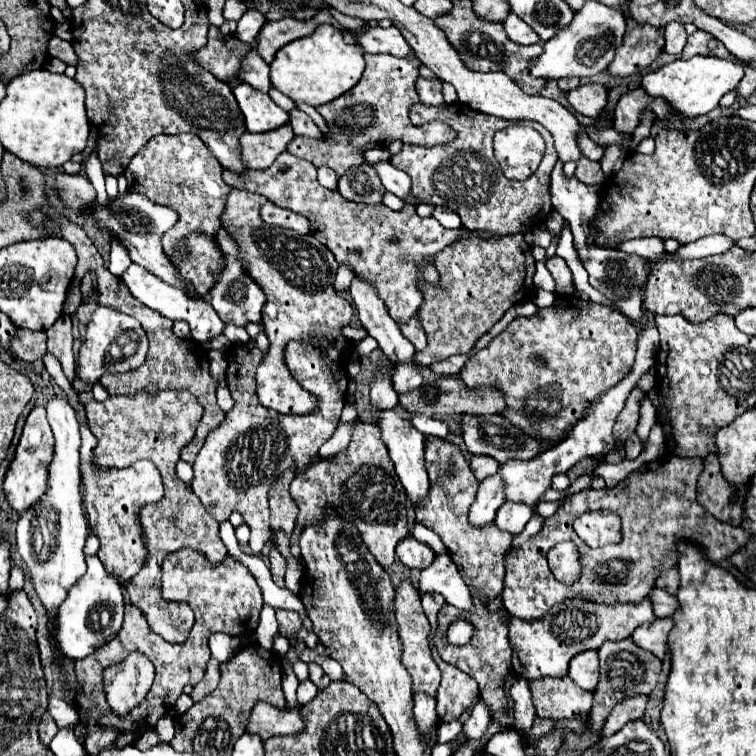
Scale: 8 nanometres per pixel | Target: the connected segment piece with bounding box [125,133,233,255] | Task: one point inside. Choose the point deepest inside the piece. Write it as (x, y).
(178, 171)

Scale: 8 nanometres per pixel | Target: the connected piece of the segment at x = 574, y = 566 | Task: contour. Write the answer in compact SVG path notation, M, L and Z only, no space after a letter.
M565 541L565 543L559 543L555 545L549 555L549 567L553 571L553 575L563 581L563 583L573 583L577 577L579 577L579 557L577 557L577 547L571 543L571 541Z

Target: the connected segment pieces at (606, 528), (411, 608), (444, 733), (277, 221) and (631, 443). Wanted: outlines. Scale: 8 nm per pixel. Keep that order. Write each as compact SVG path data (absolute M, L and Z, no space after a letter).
M607 510L584 513L574 521L573 527L581 541L585 541L589 547L603 547L607 543L621 541L619 517Z
M403 579L395 587L395 615L397 615L397 625L399 625L399 639L403 643L403 665L413 677L413 691L415 693L421 691L421 693L435 697L439 683L441 683L441 671L435 665L435 661L431 659L431 649L429 649L429 641L427 641L429 623L427 623L427 617L423 615L423 609L421 609L419 591L411 585L409 579Z
M441 721L437 727L437 741L447 743L449 739L455 739L461 733L461 721Z
M267 201L263 207L261 207L261 219L267 223L267 225L273 225L273 227L285 227L285 229L293 229L297 231L299 235L307 235L309 233L309 221L299 215L299 213L293 213L289 209L283 209L283 207L277 207L275 203Z
M633 433L627 441L625 441L625 449L627 449L627 459L635 459L641 453L641 439L637 437L637 433Z

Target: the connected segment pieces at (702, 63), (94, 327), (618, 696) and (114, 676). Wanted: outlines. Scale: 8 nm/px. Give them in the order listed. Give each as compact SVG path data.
M677 57L671 63L665 63L661 69L643 75L643 89L651 97L661 97L673 113L683 115L687 119L707 115L709 111L717 109L719 99L733 91L743 77L743 67L725 59L711 59L711 57L691 57L681 59Z
M99 307L87 325L87 337L79 351L79 377L87 383L95 383L105 373L125 373L143 365L149 349L147 333L131 317L113 307Z
M631 639L603 643L603 647L599 649L599 661L601 661L601 677L599 677L599 685L595 689L593 711L589 715L593 731L601 731L603 719L611 713L611 709L619 701L633 697L633 695L639 695L639 693L651 695L651 691L657 685L657 677L661 673L661 659L657 659L653 653L637 647Z
M131 651L121 663L109 665L103 671L109 707L121 717L127 715L151 689L153 675L153 663L141 651Z

